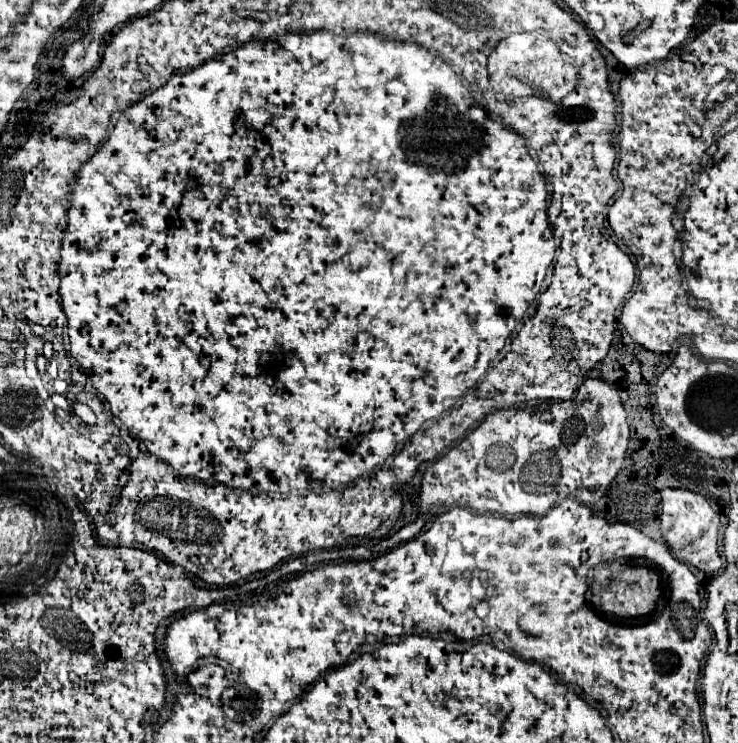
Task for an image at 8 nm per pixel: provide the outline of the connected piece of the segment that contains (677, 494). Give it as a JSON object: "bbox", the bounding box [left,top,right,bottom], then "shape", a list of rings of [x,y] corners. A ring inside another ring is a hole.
{"bbox":[661,489,721,575],"shape":[[[663,489],[661,491],[661,501],[663,501],[663,515],[661,515],[661,531],[663,539],[669,543],[673,555],[705,575],[713,575],[721,567],[721,557],[717,553],[717,533],[719,533],[719,515],[711,509],[709,501],[691,491],[681,491],[681,489]]]}

